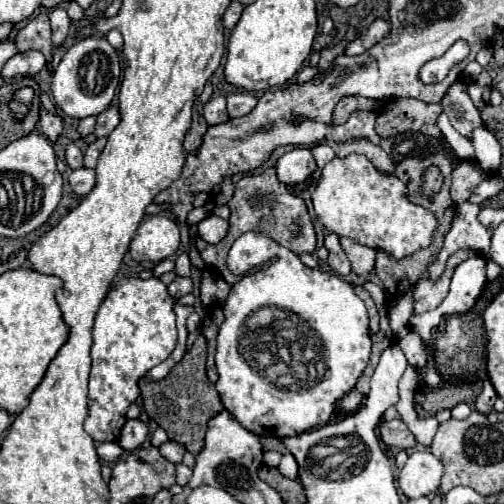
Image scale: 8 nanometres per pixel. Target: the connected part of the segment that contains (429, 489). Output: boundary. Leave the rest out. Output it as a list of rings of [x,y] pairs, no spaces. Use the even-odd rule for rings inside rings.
[[[421,449],[409,455],[405,467],[399,473],[399,489],[409,497],[425,497],[437,493],[443,477],[443,465],[429,449]]]

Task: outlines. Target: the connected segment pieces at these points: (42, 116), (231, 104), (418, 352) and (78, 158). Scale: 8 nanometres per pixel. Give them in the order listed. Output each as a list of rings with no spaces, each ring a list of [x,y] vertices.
[[[41,107],[41,109],[39,109],[37,129],[53,143],[53,141],[57,141],[57,137],[61,135],[63,123],[61,123],[61,119],[59,119],[57,115],[53,115],[53,113],[49,113],[45,107]]]
[[[233,93],[227,97],[227,111],[231,117],[243,117],[257,105],[253,93]]]
[[[407,335],[407,337],[399,339],[399,345],[401,345],[409,365],[413,365],[417,369],[425,367],[429,353],[425,351],[425,343],[423,343],[423,339],[419,335]]]
[[[75,143],[67,145],[65,161],[67,161],[67,165],[69,165],[71,169],[79,169],[79,167],[83,165],[83,153],[81,153],[81,149],[79,149]]]

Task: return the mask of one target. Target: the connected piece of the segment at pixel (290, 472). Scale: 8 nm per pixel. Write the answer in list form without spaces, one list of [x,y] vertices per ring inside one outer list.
[[[291,453],[283,455],[283,459],[281,459],[281,463],[279,463],[279,471],[281,471],[285,477],[289,477],[289,479],[297,479],[299,467],[297,467],[297,461],[295,461],[295,457],[293,457]]]

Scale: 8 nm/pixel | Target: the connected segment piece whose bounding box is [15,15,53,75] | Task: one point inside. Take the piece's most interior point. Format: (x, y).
(36, 34)

